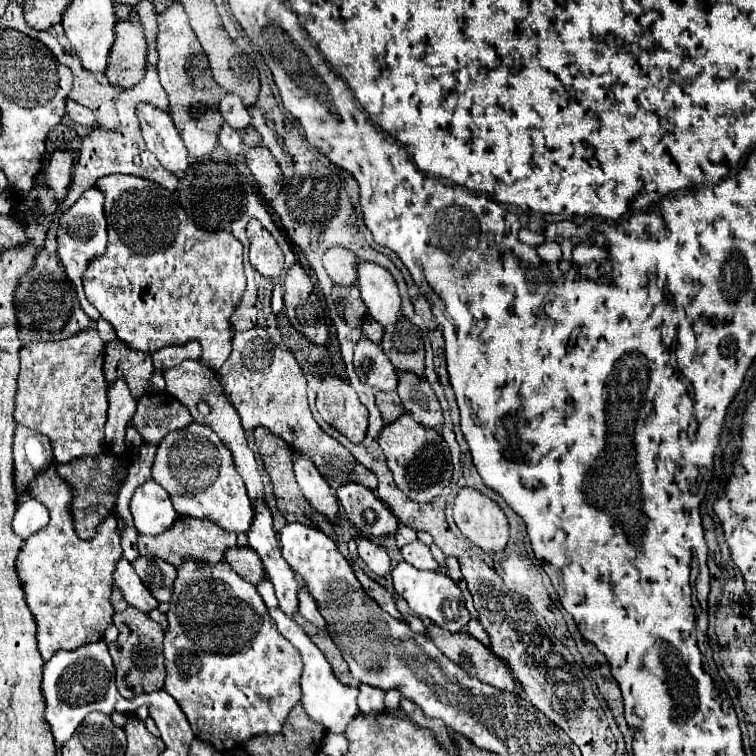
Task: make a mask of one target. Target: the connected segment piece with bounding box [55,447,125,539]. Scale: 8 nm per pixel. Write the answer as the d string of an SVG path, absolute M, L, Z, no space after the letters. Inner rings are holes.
M105 447L99 455L93 457L81 457L81 459L73 459L67 465L57 465L55 471L61 479L69 481L71 491L75 493L73 497L73 505L71 505L71 515L73 515L73 527L77 531L77 535L81 539L89 539L95 535L97 525L107 517L107 515L115 515L115 501L117 501L117 491L119 485L111 479L113 471L117 469L119 463L125 463L125 459L117 457L109 447Z

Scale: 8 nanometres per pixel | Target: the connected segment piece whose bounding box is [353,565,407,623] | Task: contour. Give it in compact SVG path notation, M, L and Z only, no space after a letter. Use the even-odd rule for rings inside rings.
M353 565L353 571L355 571L357 579L361 581L361 585L363 585L365 593L369 593L369 595L371 595L371 599L375 599L375 601L377 601L377 605L379 605L383 611L387 611L391 617L395 617L395 619L399 619L399 621L407 623L407 621L405 621L405 617L397 611L395 601L393 601L391 593L389 593L385 587L381 587L381 585L379 585L379 583L375 583L371 577L367 577L367 575L357 567L357 565Z

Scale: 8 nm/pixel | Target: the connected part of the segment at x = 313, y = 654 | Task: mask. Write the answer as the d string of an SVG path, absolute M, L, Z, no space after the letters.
M269 577L261 579L261 583L257 583L257 591L259 591L259 595L263 597L263 601L267 605L267 611L271 615L271 619L275 621L277 631L285 639L289 639L297 647L297 651L301 653L301 659L303 659L303 673L301 673L301 691L303 691L303 697L301 697L301 705L303 705L305 713L311 717L311 721L323 725L327 733L343 733L347 729L347 723L359 713L357 704L358 689L337 681L337 677L333 675L331 665L327 663L325 655L309 641L309 637L305 635L305 631L295 621L291 621L291 619L287 619L283 615L283 611L279 609L275 591L273 591L273 583L269 583Z

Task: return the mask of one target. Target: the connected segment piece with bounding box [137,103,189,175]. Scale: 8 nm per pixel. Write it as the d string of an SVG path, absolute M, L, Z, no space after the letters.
M139 103L137 117L147 149L159 159L159 163L165 169L173 171L175 175L181 175L187 169L189 161L187 161L187 149L183 145L179 131L171 121L171 115L157 109L155 105Z

